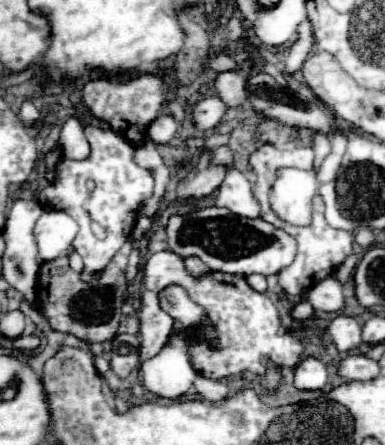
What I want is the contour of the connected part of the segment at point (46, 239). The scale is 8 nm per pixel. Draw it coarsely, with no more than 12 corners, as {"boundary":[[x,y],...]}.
{"boundary":[[45,209],[35,225],[39,261],[69,253],[77,223]]}

